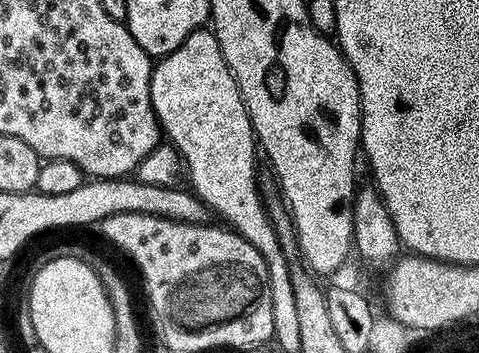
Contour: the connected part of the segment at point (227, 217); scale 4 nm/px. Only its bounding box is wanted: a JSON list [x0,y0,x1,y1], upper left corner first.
[150,27,298,337]

